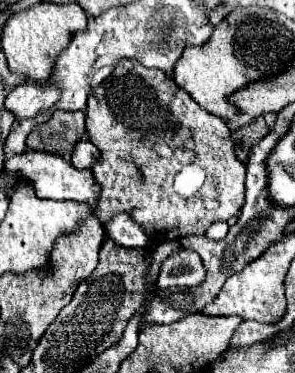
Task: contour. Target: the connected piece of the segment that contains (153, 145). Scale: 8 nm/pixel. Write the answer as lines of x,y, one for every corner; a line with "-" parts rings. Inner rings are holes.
123,59
123,63
119,63
119,67
115,67
115,71
111,73
111,79
107,79
99,89
91,91
91,95
87,99
87,123
85,125
87,125
87,133
89,133
91,143
101,151
101,161
93,167
93,177
95,177
97,185
101,187
101,193
99,193
99,199
97,199
97,207
95,207
95,217
101,223
107,223
117,213
127,213
127,215
131,215
135,219
135,223
141,225
141,229
145,231
145,235
151,241
165,241
165,239
181,239
181,237
187,237
187,235
203,235
211,223
227,221
229,217
237,215
237,211
241,211
241,207
245,203
245,165
235,155
235,139
233,139
231,129
227,127
227,123
223,119
207,113
197,101
191,99
191,95
185,89
177,87
175,81
171,77
167,77
163,71
143,67
141,63
137,63
133,59
-
189,163
199,165
207,173
207,181
203,183
203,187
199,189
199,193
195,197
185,199
185,197
177,195
177,191
173,189
173,179
175,179
175,173
183,165
189,165

